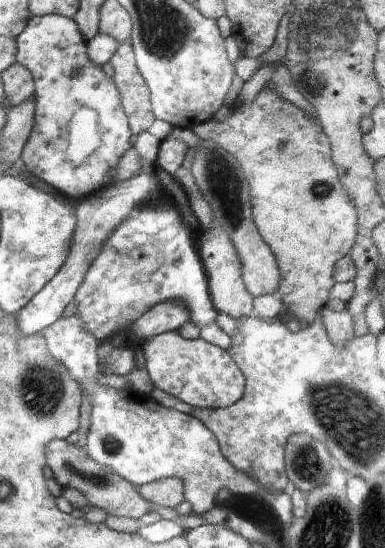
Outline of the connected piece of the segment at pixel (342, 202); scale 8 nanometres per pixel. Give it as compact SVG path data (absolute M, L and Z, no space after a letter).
M264 87L255 99L238 101L231 107L231 115L223 121L210 119L197 124L193 129L195 135L203 140L221 146L225 151L241 159L245 177L251 188L252 216L256 227L261 227L261 235L269 239L269 247L277 251L277 259L281 259L281 275L285 275L285 283L281 281L279 290L275 293L287 307L286 318L302 320L305 326L312 325L317 320L319 311L324 310L329 299L329 289L335 285L333 267L345 257L355 245L357 235L357 207L349 193L339 181L335 163L332 160L332 144L322 128L322 123L315 115L309 117L300 107L294 106L289 100L284 100L277 92Z

